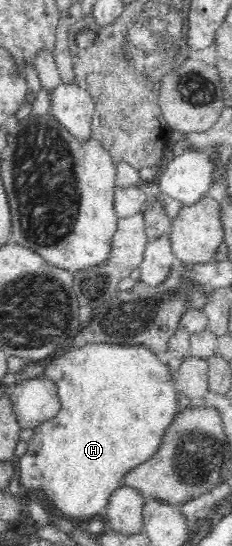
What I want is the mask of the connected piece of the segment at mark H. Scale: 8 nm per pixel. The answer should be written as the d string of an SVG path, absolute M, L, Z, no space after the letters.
M91 342L81 345L81 347L71 347L71 349L69 344L67 344L53 357L40 362L42 365L45 365L41 376L52 381L54 387L56 387L60 408L49 421L43 421L43 423L39 423L37 427L34 427L33 437L27 442L27 452L23 457L19 457L19 461L17 461L17 475L21 479L20 485L22 491L24 493L27 491L41 491L45 495L44 498L49 503L53 503L53 507L59 513L63 513L63 517L73 517L75 520L89 519L91 516L99 518L103 510L105 510L111 492L123 484L125 473L141 462L144 462L157 449L159 443L161 443L163 433L165 433L165 427L167 427L167 423L171 421L177 409L178 392L173 384L174 377L171 376L168 365L163 363L162 357L154 355L145 344L141 346L130 346Z

